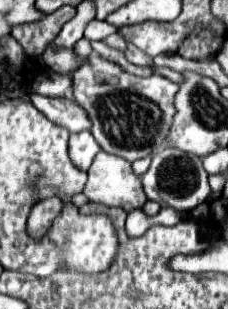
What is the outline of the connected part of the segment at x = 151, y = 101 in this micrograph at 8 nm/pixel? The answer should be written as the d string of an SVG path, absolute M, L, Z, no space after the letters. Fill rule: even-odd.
M93 56L87 64L73 72L73 96L75 102L87 112L91 120L91 134L99 146L115 156L135 162L151 154L153 146L165 142L175 108L173 96L179 84L159 76L135 76L125 72L119 64L101 56Z

